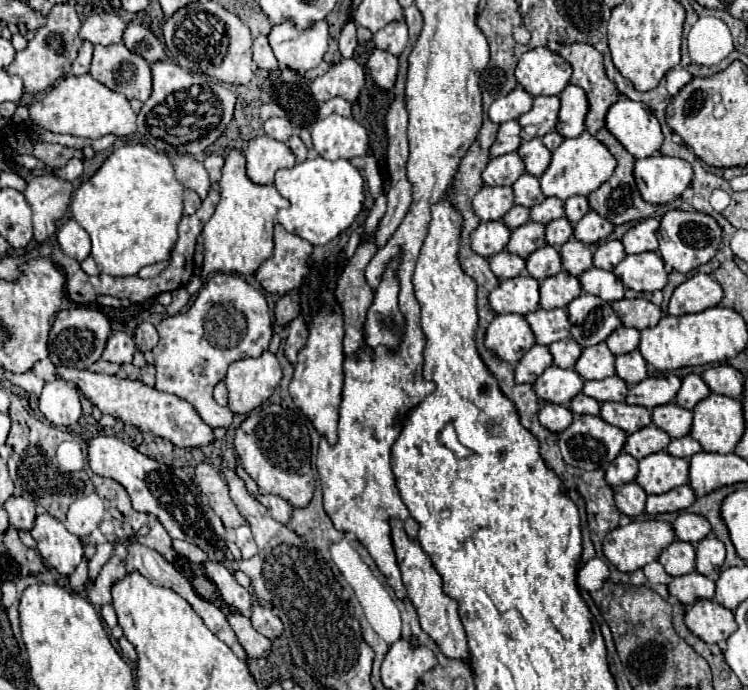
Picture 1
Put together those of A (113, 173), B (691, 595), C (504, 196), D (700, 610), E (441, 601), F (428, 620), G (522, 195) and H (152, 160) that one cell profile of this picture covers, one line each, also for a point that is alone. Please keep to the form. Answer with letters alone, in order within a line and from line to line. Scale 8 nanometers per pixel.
A H
B
C
D
E F
G

